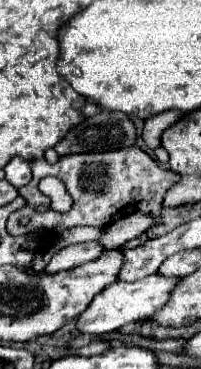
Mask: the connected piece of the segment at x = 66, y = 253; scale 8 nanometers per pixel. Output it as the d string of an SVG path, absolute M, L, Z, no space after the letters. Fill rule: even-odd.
M96 241L90 243L80 243L80 245L68 245L64 249L60 249L52 261L46 265L46 273L58 273L58 271L66 271L78 265L84 265L88 261L94 261L102 255L104 247Z

